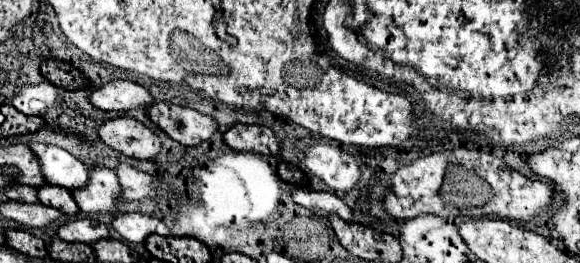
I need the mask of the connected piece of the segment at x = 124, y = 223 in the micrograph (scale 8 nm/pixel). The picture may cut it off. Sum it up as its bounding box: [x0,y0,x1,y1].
[111,212,169,242]

